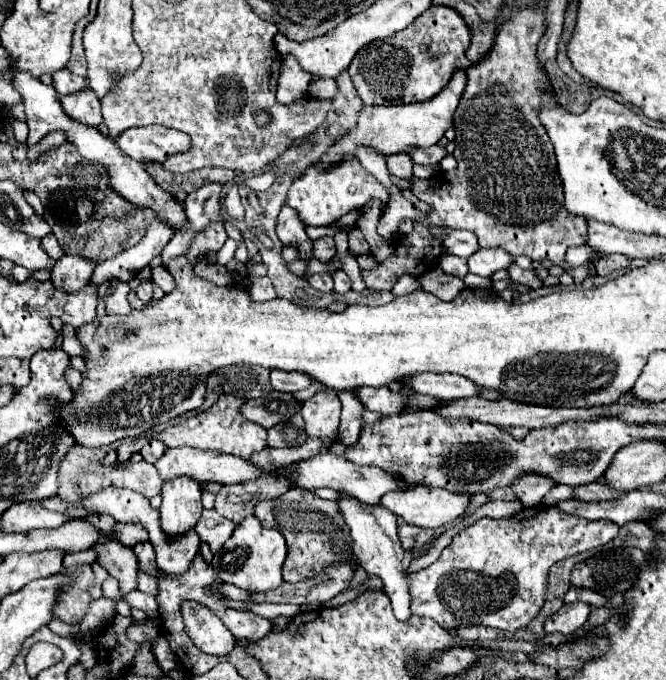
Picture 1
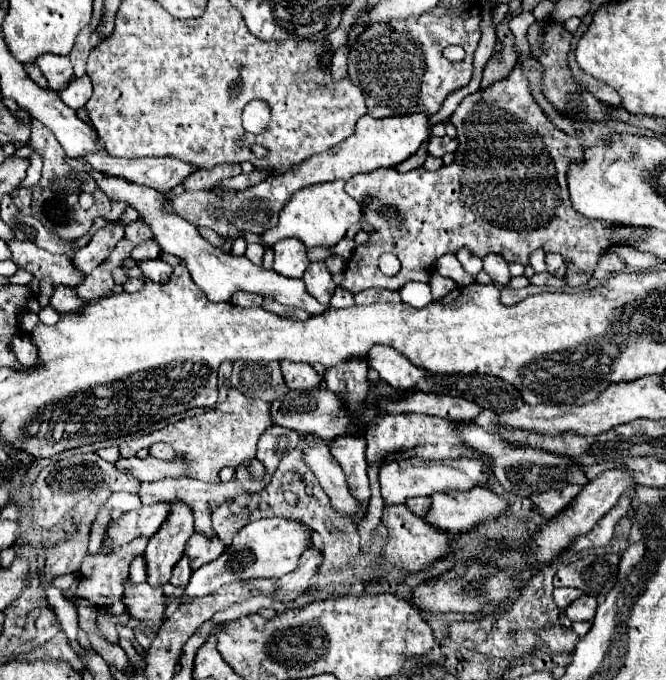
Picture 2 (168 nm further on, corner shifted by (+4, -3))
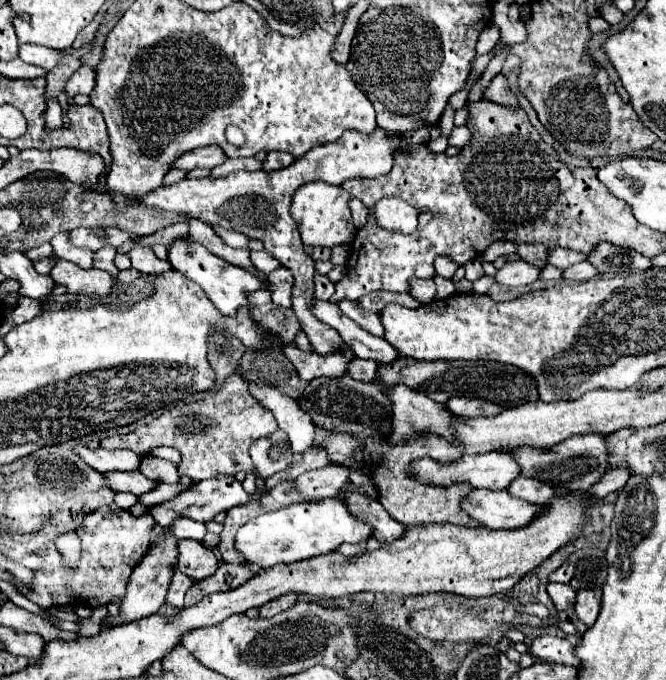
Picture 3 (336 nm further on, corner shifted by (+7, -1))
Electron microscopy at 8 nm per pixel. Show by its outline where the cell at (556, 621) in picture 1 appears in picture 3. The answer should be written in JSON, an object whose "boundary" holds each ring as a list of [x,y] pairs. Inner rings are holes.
{"boundary":[[[581,589],[581,591],[577,591],[575,615],[587,627],[591,627],[595,623],[597,615],[599,615],[599,601],[601,601],[601,589]]]}

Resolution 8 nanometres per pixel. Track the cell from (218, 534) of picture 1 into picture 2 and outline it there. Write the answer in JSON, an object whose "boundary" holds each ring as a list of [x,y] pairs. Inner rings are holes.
{"boundary":[[[194,533],[188,543],[186,543],[186,555],[190,559],[190,567],[192,571],[200,569],[202,565],[214,561],[216,557],[220,557],[220,553],[224,553],[224,545],[222,541],[216,537],[216,539],[208,539],[200,533]]]}

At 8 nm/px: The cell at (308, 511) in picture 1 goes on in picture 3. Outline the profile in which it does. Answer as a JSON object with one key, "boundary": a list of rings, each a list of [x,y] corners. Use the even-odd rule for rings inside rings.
{"boundary":[[[289,593],[289,597],[287,595],[281,595],[281,597],[277,597],[277,599],[273,599],[273,601],[269,601],[269,603],[265,603],[263,607],[259,607],[259,613],[261,613],[261,617],[273,617],[273,615],[277,615],[277,613],[281,613],[281,611],[285,611],[290,607],[295,605],[295,601],[297,601],[296,593]]]}

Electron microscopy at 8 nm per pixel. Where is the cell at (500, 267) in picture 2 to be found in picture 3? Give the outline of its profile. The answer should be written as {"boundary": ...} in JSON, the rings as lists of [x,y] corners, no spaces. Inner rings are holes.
{"boundary":[[[509,261],[495,275],[497,283],[507,285],[507,287],[525,287],[525,285],[531,285],[533,281],[537,281],[537,277],[539,277],[539,269],[525,261]]]}

